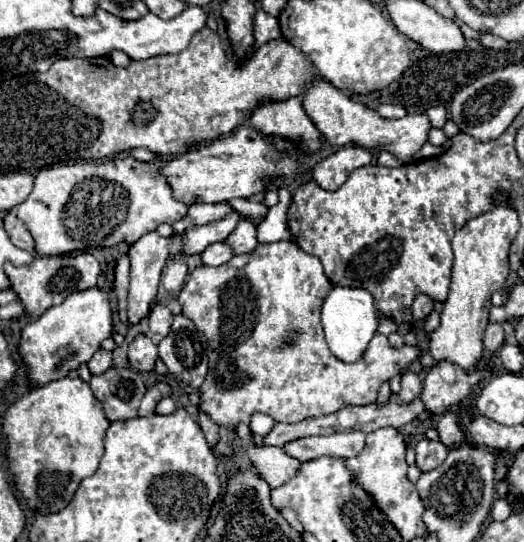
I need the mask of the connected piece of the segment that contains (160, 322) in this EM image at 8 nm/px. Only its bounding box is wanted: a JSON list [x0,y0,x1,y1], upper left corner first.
[148,305,172,345]

